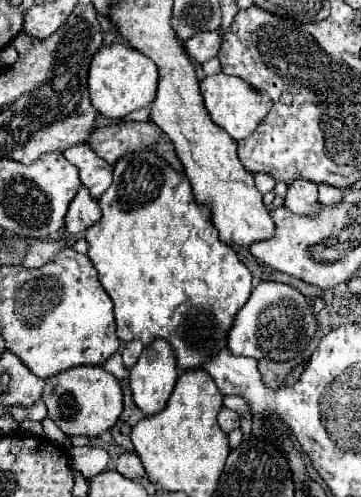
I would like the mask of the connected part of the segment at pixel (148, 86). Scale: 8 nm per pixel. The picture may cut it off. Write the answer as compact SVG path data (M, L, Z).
M122 43L102 45L90 63L88 71L90 101L98 113L110 119L122 119L136 109L150 107L156 97L156 87L158 87L156 63L152 63L146 55L128 45Z

